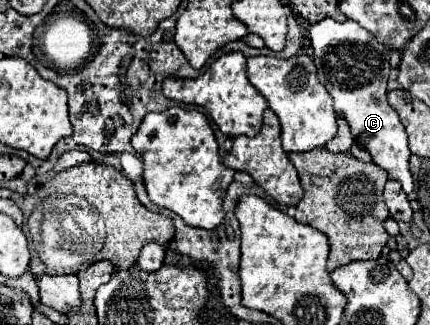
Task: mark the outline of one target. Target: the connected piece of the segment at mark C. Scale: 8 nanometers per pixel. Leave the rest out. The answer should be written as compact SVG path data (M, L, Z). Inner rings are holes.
M322 19L308 33L314 49L314 63L318 67L318 79L334 97L334 111L348 121L354 141L372 155L374 163L382 167L390 179L400 181L402 189L410 193L412 175L408 167L408 135L398 119L398 113L386 99L390 51L380 45L370 31L366 31L352 19L346 19L344 23Z

